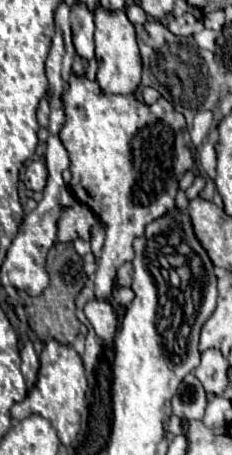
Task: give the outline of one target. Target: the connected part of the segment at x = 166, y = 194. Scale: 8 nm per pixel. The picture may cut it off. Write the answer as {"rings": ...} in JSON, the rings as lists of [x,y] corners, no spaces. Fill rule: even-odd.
{"rings":[[[76,56],[72,64],[72,74],[68,80],[68,88],[62,94],[64,106],[64,126],[58,132],[60,142],[68,150],[70,156],[70,172],[72,182],[70,190],[74,192],[76,200],[86,204],[102,222],[106,230],[106,240],[102,246],[102,254],[98,260],[96,272],[96,296],[110,298],[114,288],[116,268],[124,262],[134,260],[134,238],[144,236],[144,228],[168,214],[174,208],[174,196],[178,192],[178,180],[194,168],[194,158],[188,148],[188,132],[186,122],[180,112],[174,112],[172,104],[158,98],[154,104],[138,102],[134,94],[104,94],[96,80],[88,80],[86,76],[86,62]]]}

